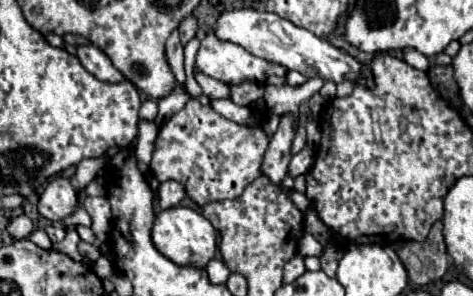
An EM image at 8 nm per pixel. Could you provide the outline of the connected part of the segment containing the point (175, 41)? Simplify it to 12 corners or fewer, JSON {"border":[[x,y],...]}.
{"border":[[179,32],[167,40],[167,60],[179,84],[186,80]]}

